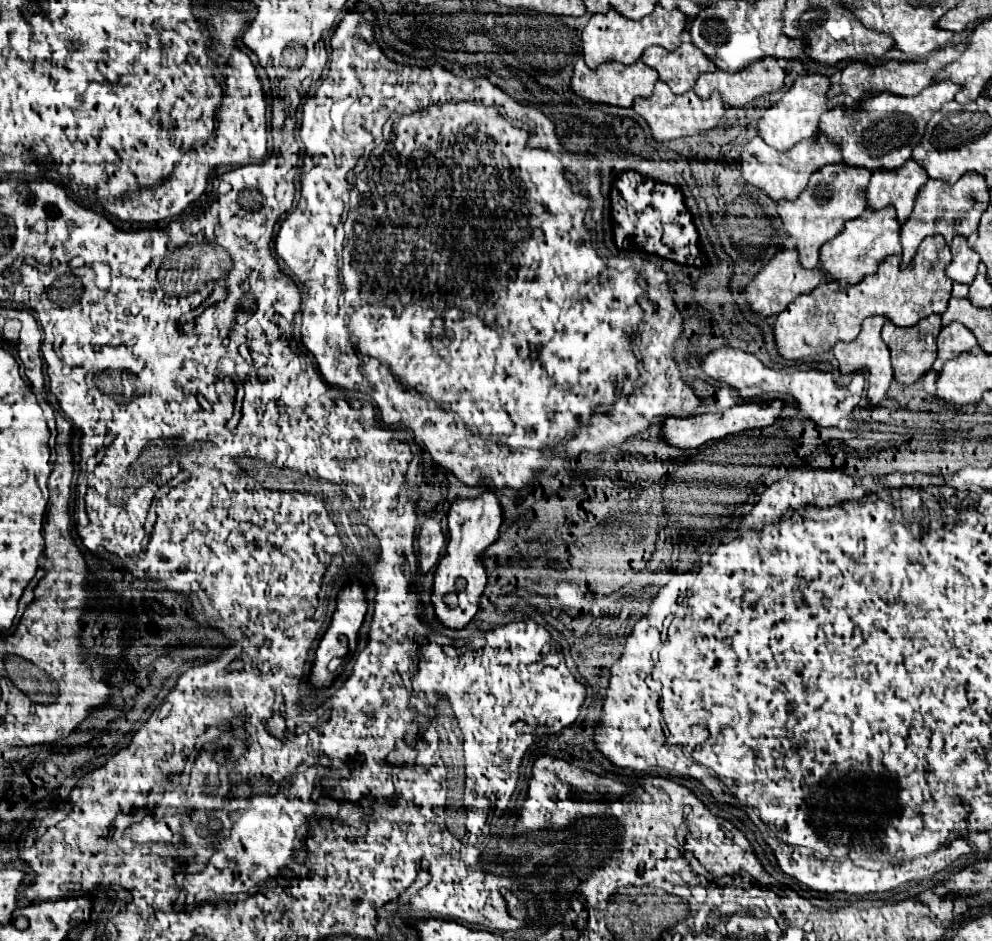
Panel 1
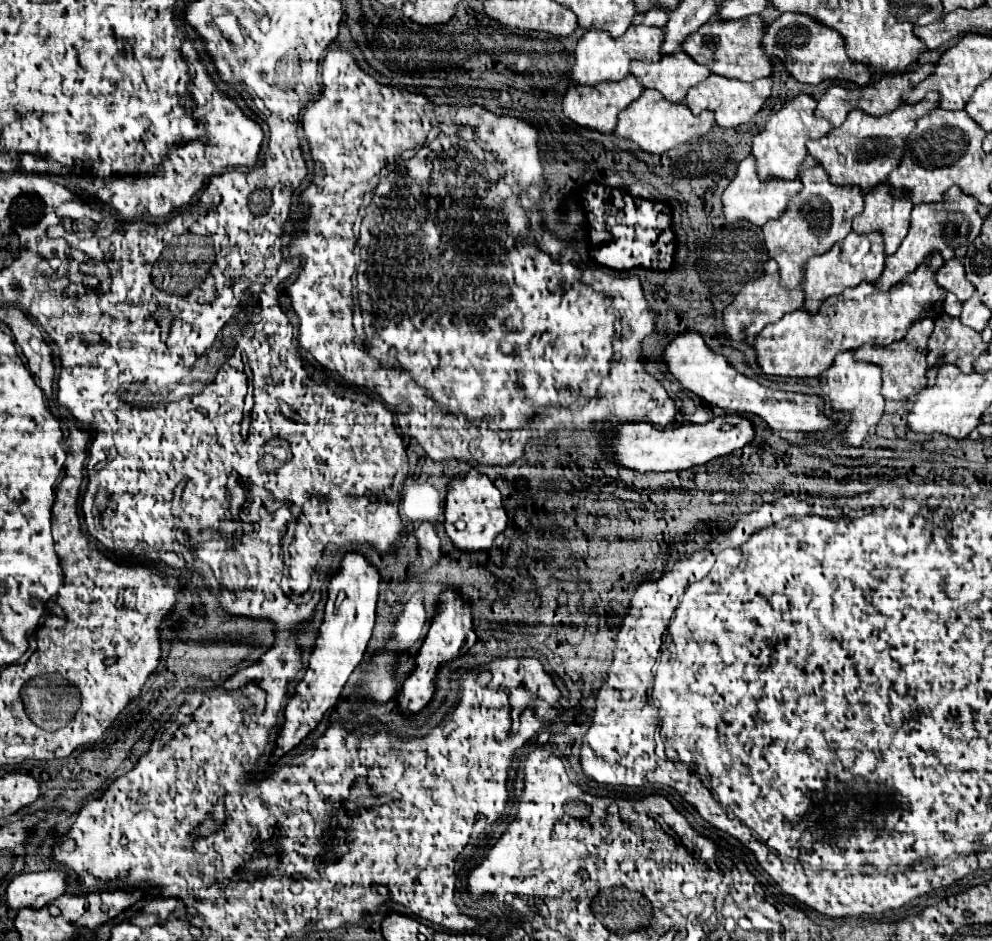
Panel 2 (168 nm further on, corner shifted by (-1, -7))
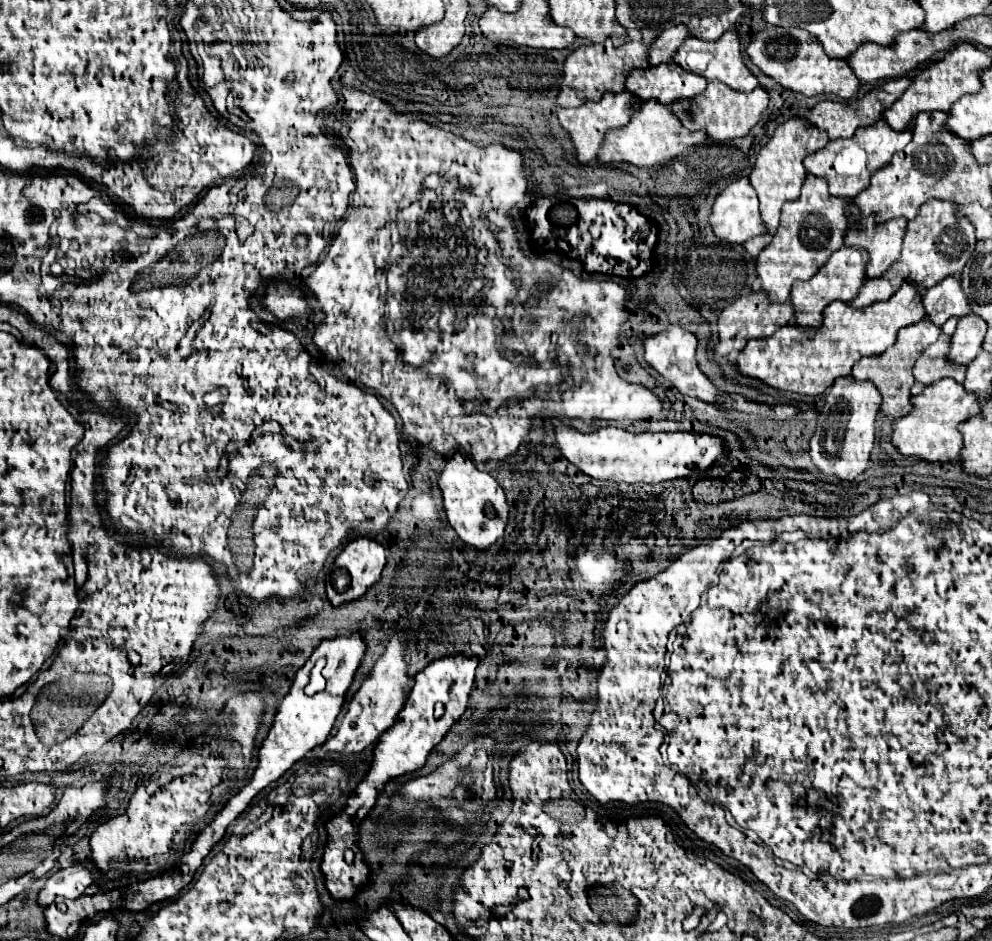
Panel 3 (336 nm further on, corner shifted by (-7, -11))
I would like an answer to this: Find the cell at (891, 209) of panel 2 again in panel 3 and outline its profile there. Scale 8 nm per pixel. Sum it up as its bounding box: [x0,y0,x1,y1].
[844,217,906,279]

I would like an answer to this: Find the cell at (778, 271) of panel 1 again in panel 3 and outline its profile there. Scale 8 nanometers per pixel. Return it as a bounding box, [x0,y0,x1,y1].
[718,291,792,341]

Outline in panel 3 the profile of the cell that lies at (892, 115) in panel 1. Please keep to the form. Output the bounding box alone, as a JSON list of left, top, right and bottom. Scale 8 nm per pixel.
[804,119,912,199]

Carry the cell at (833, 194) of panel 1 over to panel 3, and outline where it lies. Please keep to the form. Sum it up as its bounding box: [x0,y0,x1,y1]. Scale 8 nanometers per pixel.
[756,177,856,303]

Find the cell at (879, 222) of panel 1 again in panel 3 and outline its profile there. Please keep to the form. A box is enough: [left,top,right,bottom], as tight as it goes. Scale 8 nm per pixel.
[790,247,868,329]

